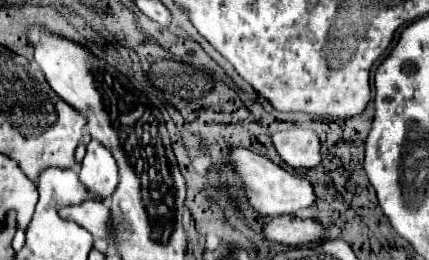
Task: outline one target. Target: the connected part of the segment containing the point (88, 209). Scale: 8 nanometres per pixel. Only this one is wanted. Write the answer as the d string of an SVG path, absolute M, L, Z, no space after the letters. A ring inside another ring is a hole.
M86 201L82 205L72 205L60 209L62 219L72 219L80 227L88 229L94 237L110 239L112 235L112 223L110 223L110 207L106 203L98 201Z

